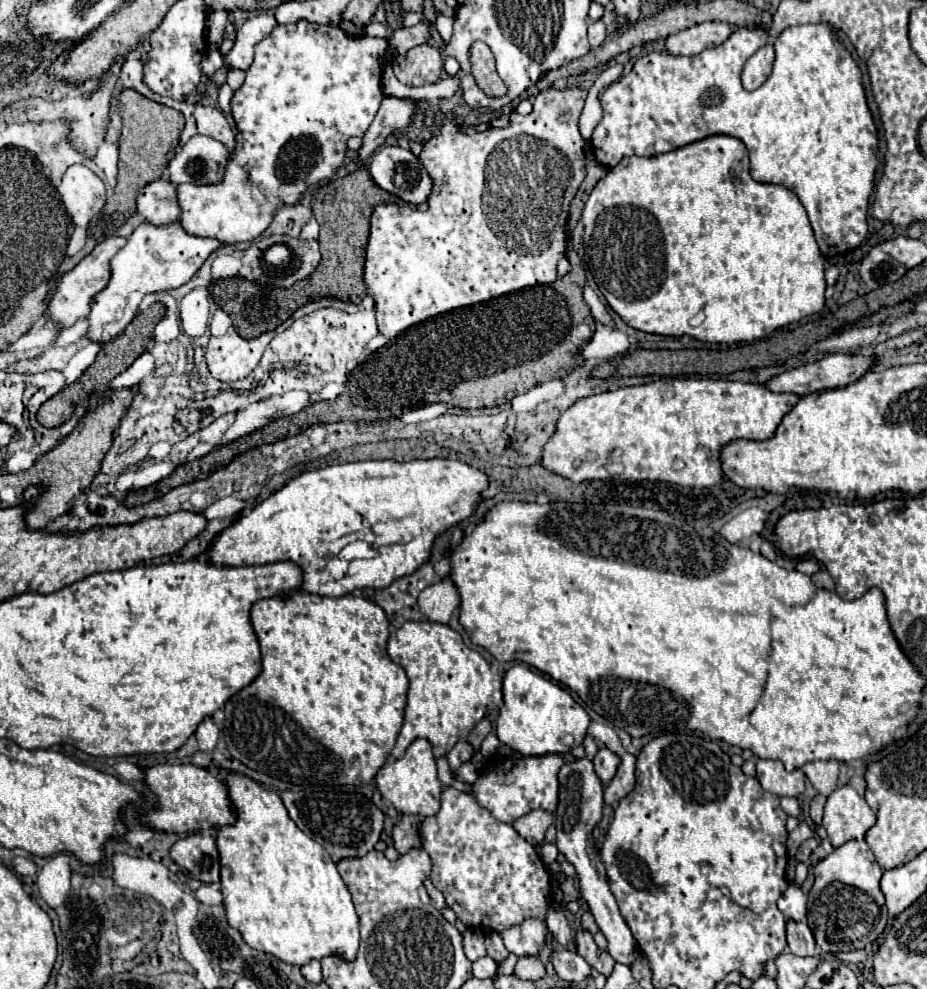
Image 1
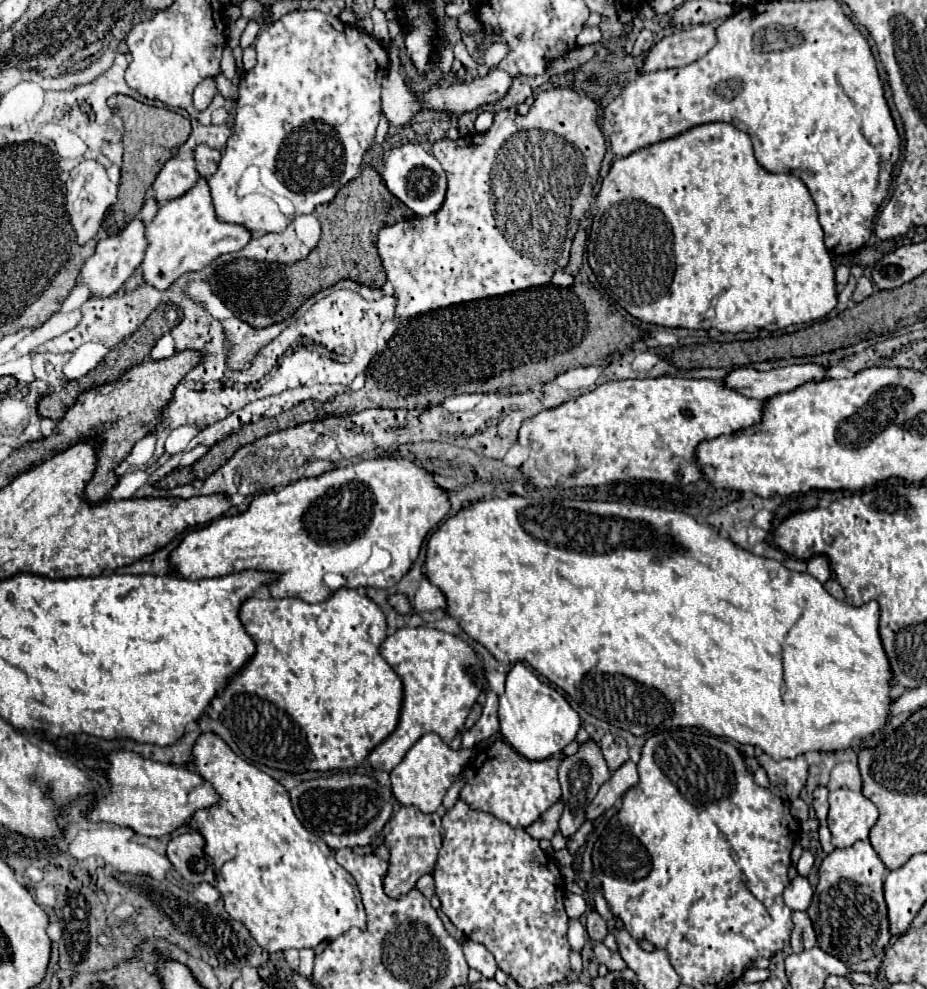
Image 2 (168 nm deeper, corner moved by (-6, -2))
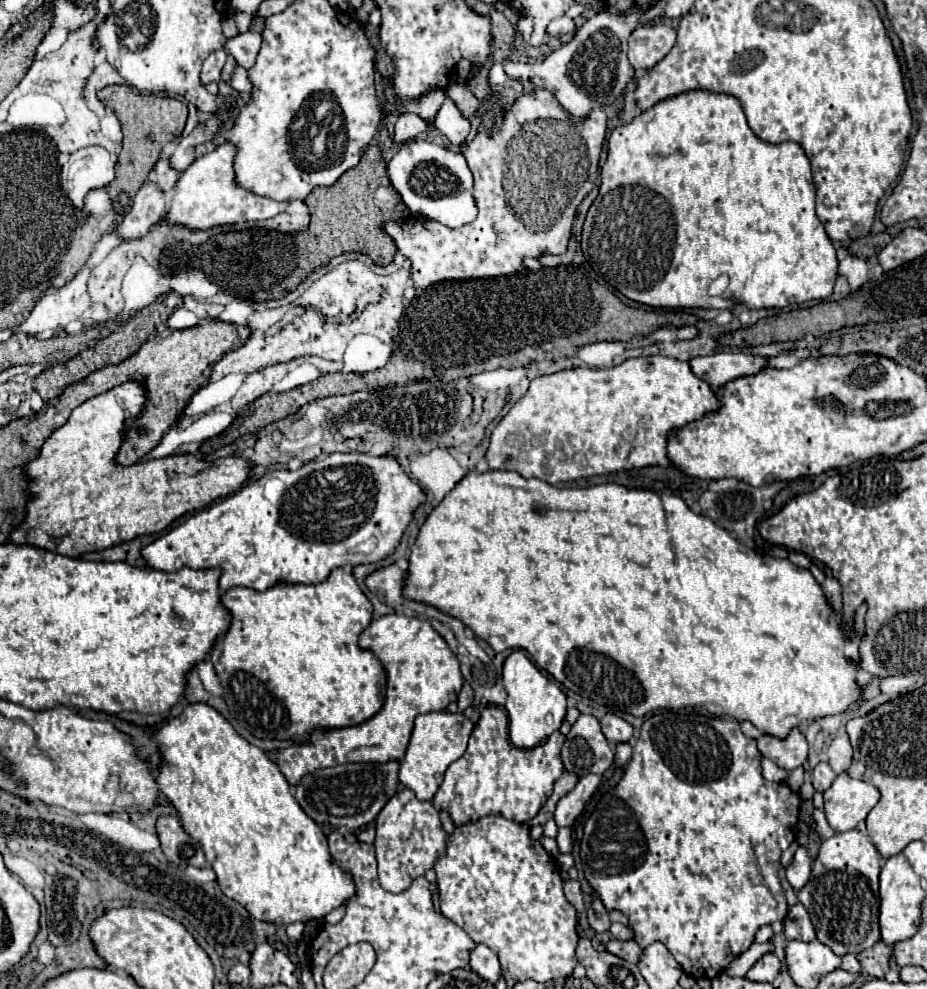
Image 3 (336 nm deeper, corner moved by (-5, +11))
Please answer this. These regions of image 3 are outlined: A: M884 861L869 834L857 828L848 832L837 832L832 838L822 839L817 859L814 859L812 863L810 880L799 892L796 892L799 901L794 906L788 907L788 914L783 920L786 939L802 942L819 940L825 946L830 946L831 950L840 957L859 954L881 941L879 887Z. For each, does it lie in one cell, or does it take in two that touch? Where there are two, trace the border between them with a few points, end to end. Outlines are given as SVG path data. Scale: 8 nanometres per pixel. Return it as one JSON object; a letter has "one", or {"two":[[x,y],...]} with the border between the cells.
{"A":{"two":[[798,902],[808,913],[816,939]]}}

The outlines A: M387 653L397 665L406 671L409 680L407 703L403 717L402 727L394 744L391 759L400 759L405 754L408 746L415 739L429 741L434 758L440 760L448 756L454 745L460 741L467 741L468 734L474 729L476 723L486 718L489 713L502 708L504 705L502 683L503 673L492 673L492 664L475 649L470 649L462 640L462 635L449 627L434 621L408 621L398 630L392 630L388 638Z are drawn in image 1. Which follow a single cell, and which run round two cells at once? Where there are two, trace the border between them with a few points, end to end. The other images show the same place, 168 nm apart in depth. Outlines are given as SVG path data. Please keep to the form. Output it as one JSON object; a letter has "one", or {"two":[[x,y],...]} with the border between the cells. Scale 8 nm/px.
{"A":"one"}

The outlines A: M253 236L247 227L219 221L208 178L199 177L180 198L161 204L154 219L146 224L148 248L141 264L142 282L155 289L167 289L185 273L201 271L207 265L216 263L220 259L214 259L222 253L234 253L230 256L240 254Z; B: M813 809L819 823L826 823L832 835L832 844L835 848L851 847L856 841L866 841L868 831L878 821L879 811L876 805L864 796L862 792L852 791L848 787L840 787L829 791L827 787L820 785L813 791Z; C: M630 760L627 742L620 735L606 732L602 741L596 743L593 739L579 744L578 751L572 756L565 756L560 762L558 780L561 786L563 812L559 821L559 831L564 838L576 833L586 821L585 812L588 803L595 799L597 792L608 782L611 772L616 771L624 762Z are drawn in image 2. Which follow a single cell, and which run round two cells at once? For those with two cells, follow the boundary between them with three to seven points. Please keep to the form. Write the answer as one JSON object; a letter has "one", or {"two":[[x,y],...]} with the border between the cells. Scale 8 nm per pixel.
{"A":"one","B":{"two":[[829,791],[828,807],[826,822]]},"C":{"two":[[599,743],[598,746],[605,763],[611,771]]}}

